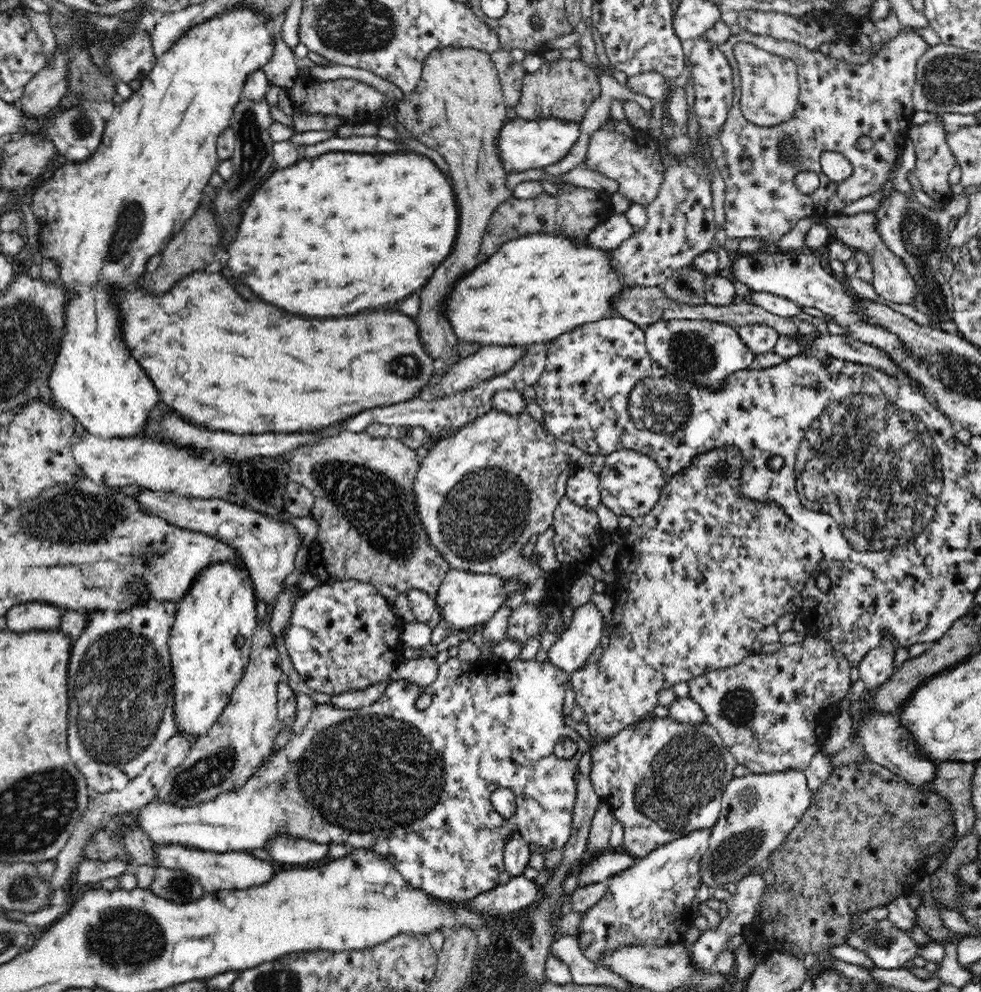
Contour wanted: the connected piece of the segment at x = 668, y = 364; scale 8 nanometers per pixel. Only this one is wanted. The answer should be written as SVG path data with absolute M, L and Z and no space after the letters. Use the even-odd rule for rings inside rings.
M672 319L650 324L645 331L650 356L668 372L708 390L722 390L730 374L752 368L754 351L744 344L735 326L704 320Z

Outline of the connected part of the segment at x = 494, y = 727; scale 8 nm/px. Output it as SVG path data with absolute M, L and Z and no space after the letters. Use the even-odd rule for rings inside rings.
M459 656L450 657L446 662L439 665L439 673L436 680L428 686L422 686L412 681L397 680L388 684L388 688L384 690L384 694L371 704L359 709L338 709L332 705L316 704L311 712L311 719L303 726L303 731L293 733L286 743L286 746L274 754L274 756L266 757L258 772L254 774L242 788L231 790L226 793L220 793L218 797L212 800L201 802L198 806L175 806L175 804L160 801L158 796L136 811L138 817L137 827L143 830L143 833L151 838L154 844L179 844L186 848L197 848L198 850L206 850L210 852L244 852L249 850L264 849L268 844L268 840L287 834L290 838L296 840L309 840L318 844L348 844L354 848L364 848L373 850L381 854L388 862L391 862L395 869L410 884L413 888L422 890L426 895L430 895L435 899L443 901L454 901L462 903L473 899L478 894L486 893L497 888L498 878L505 871L503 866L503 852L506 838L516 834L523 836L523 839L528 844L536 844L543 846L548 850L556 850L562 848L568 838L570 838L573 822L573 811L576 804L577 791L577 775L579 774L579 762L591 750L586 739L576 732L573 726L564 725L564 692L568 686L569 673L558 665L554 665L550 659L512 659L495 660L486 659L480 661L477 659L474 662L464 661ZM421 693L428 693L432 697L432 702L425 710L419 710L415 707L416 699ZM570 737L578 745L578 751L570 760L561 760L554 754L554 747L558 744L558 740ZM500 789L511 789L515 794L515 802L517 804L516 811L510 818L502 818L492 806L490 795L492 792Z

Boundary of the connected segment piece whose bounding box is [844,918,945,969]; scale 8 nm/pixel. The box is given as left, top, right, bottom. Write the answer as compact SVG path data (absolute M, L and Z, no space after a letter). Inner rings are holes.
M866 920L864 924L852 924L852 930L848 932L846 936L846 944L856 948L856 950L862 950L865 952L874 962L874 966L883 969L897 969L902 967L904 962L912 960L916 956L922 956L928 962L940 963L945 958L945 945L941 942L936 943L930 941L924 945L919 945L914 942L914 939L909 937L909 933L906 930L900 930L891 920Z

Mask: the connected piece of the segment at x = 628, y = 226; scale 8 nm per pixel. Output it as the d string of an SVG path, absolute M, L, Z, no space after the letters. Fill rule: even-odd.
M613 213L604 222L601 222L585 240L592 247L612 251L618 248L621 242L628 240L634 233L632 223L624 213Z

